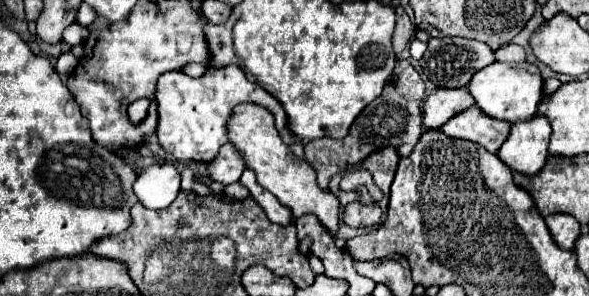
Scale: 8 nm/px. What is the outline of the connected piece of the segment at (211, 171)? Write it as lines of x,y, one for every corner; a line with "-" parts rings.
231,144
221,146
217,158
213,158
213,162
207,164
207,176
221,184
237,182
243,170
245,170
245,162

